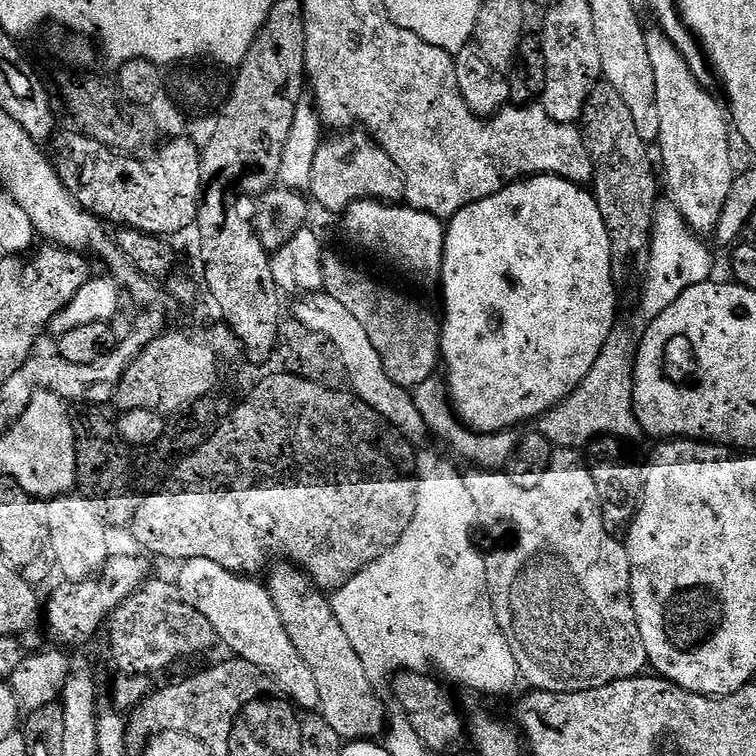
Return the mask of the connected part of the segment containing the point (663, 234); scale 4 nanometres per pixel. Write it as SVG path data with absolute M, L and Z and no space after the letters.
M672 204L656 209L650 233L650 255L647 257L648 281L644 284L640 305L636 308L636 320L640 326L653 324L685 290L694 285L705 284L713 277L709 250L700 243L701 237L689 228L679 207Z

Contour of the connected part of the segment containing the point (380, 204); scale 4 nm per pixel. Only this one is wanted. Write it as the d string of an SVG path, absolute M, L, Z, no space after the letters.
M356 200L343 213L344 228L360 248L389 260L400 272L413 276L420 284L432 284L444 271L444 234L446 224L441 217L432 216L400 202Z

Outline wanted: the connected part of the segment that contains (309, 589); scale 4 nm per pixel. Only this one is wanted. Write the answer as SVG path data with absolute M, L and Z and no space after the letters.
M277 563L267 576L266 587L282 618L286 634L290 634L298 654L302 654L302 658L310 666L320 688L323 719L348 742L379 737L376 735L384 724L380 700L372 693L368 669L358 658L354 646L350 646L342 626L336 621L329 597L313 584L307 572L297 568L295 564Z

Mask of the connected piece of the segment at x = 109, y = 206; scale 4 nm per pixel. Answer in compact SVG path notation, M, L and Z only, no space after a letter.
M72 134L64 140L64 172L62 168L62 176L65 181L70 185L71 191L76 197L76 201L80 204L81 208L91 212L92 215L100 217L101 221L109 222L113 220L116 226L127 226L130 228L137 228L140 232L146 232L149 236L158 236L165 238L174 236L185 231L184 228L184 203L187 200L199 201L202 196L202 183L200 184L200 164L202 164L202 157L199 150L188 140L174 140L169 139L167 142L161 143L151 154L136 155L136 154L121 154L107 148L100 142L88 140L87 137L79 134Z

